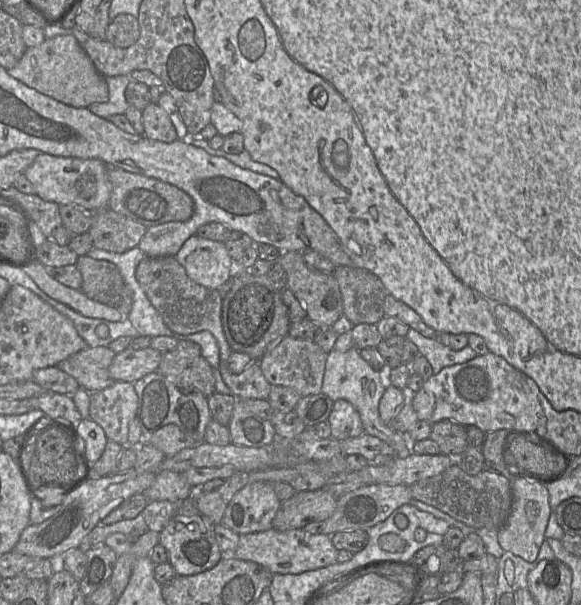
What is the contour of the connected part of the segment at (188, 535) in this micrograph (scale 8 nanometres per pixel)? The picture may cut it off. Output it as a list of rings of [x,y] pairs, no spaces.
[[[180,507],[176,516],[158,532],[158,542],[165,549],[167,565],[178,577],[203,573],[222,558],[215,534],[215,522],[196,507]]]

